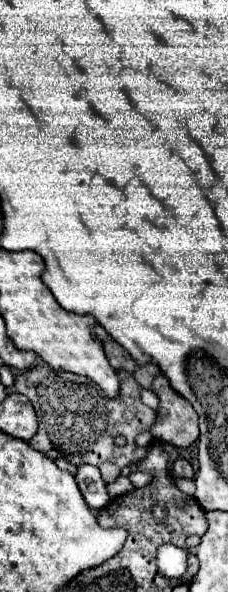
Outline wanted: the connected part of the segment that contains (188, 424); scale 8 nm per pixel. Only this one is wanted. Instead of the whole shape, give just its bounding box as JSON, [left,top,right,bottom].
[151,374,199,448]

